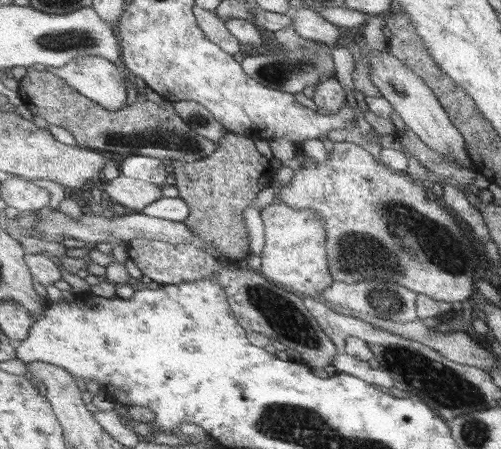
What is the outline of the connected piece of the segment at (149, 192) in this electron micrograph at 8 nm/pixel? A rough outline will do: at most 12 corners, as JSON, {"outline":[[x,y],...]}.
{"outline":[[124,175],[102,190],[142,212],[164,196],[161,185]]}

